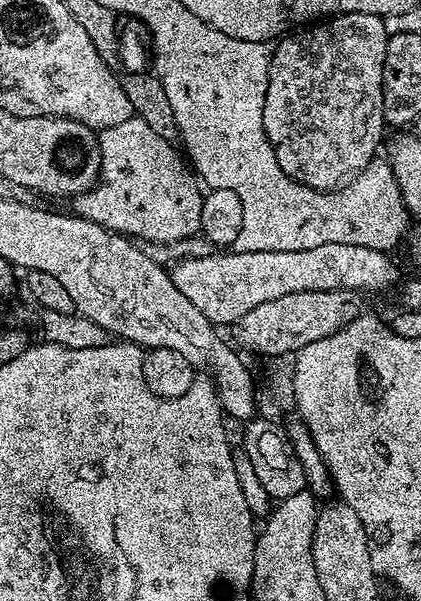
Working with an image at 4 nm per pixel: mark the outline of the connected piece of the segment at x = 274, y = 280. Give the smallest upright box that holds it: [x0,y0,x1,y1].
[170,243,400,326]

